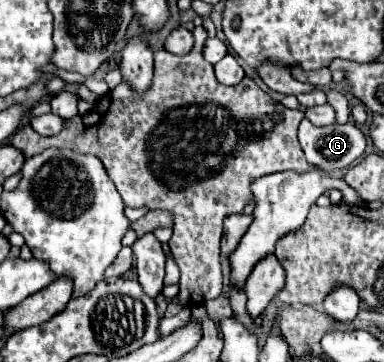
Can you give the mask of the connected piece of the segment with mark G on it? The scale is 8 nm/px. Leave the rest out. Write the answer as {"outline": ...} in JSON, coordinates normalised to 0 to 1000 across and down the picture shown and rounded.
{"outline":[[[786,329],[776,351],[776,390],[807,456],[865,478],[870,467],[906,461],[953,412],[948,367],[922,340],[870,340],[823,351],[802,329]]]}

